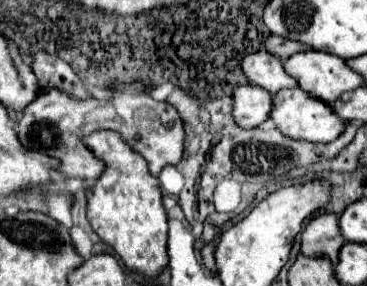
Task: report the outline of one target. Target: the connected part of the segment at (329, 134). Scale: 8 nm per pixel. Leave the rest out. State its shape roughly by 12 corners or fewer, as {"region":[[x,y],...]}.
{"region":[[285,88],[271,118],[293,140],[331,142],[347,122],[329,104]]}

